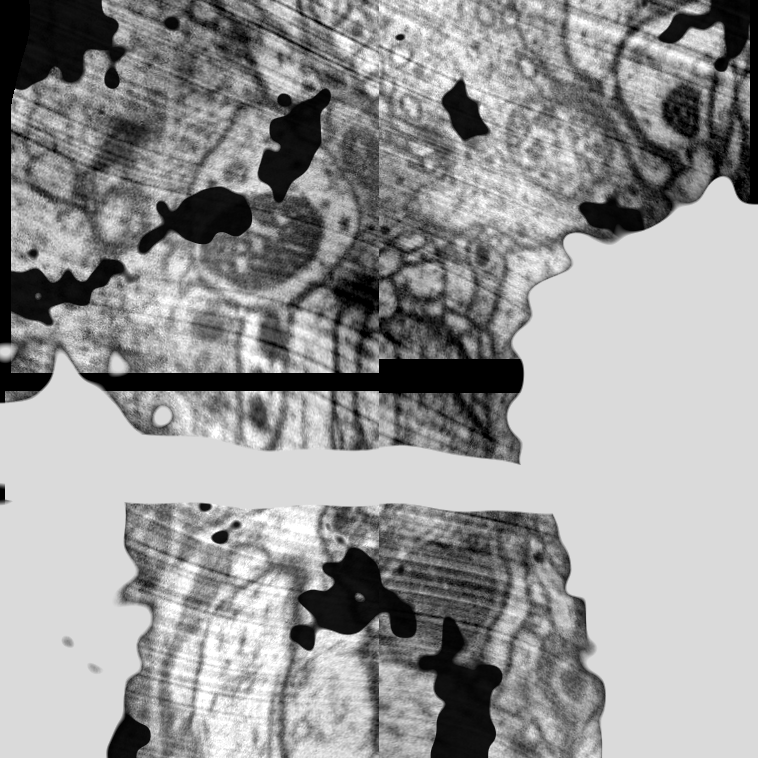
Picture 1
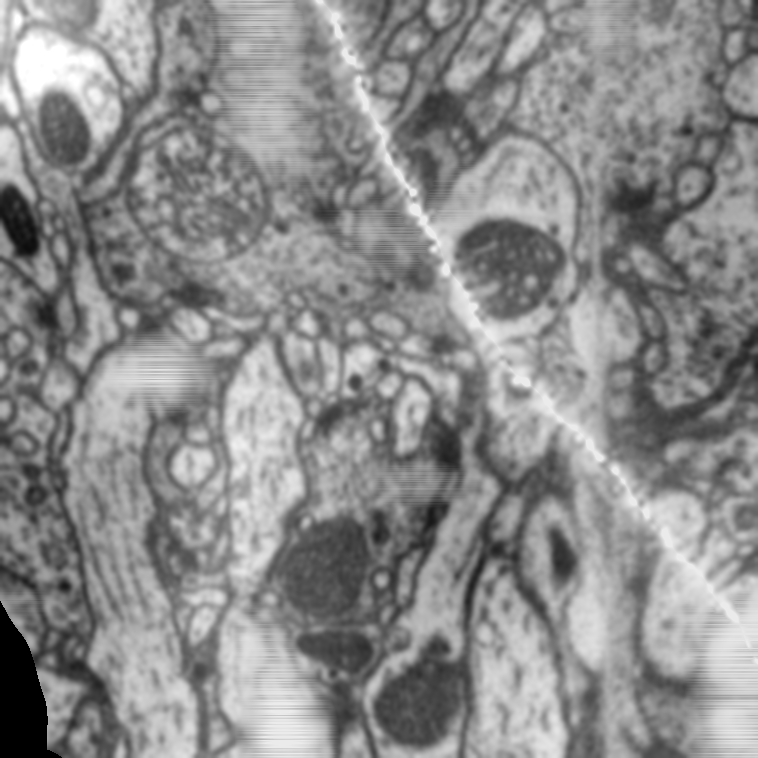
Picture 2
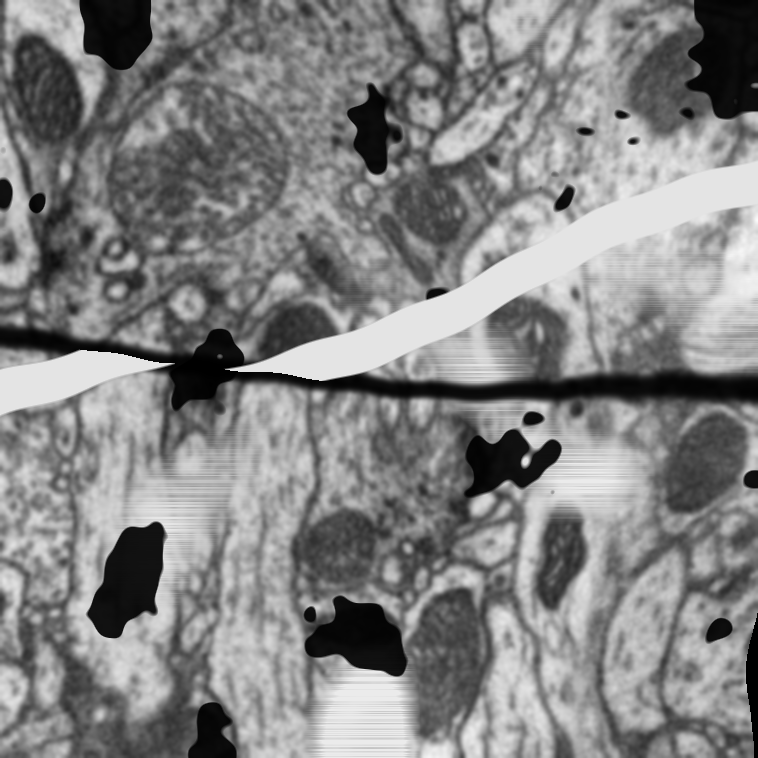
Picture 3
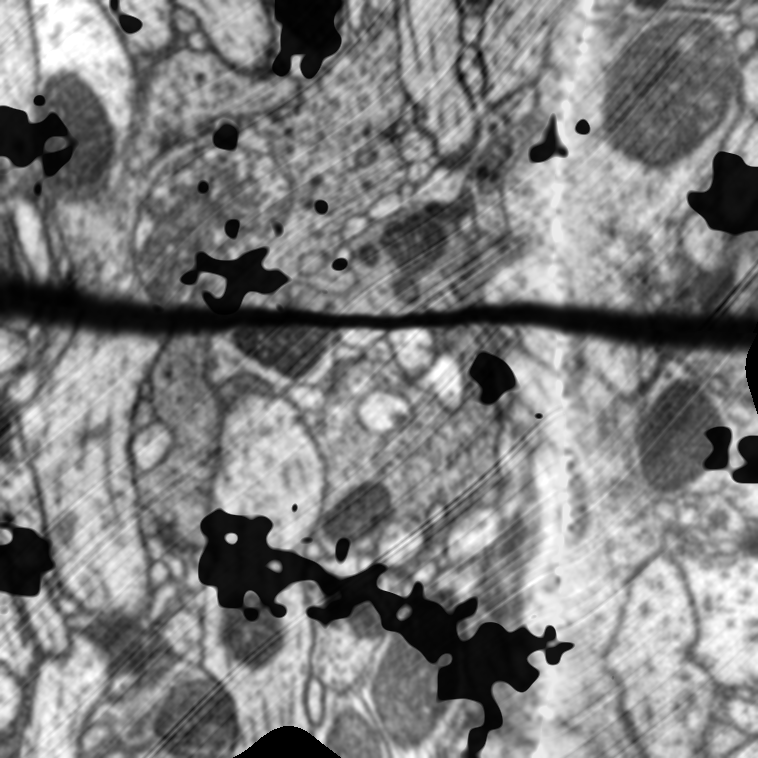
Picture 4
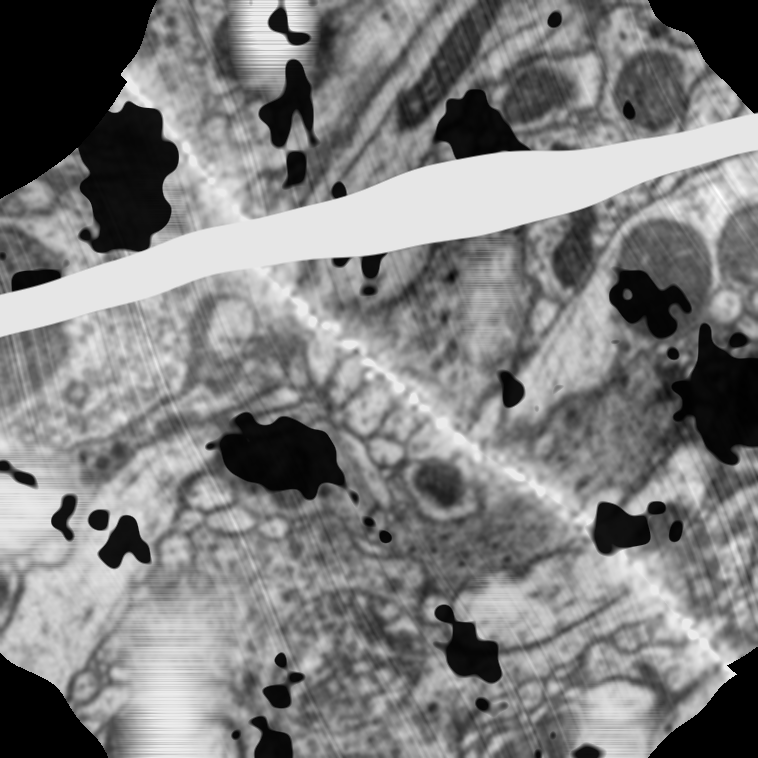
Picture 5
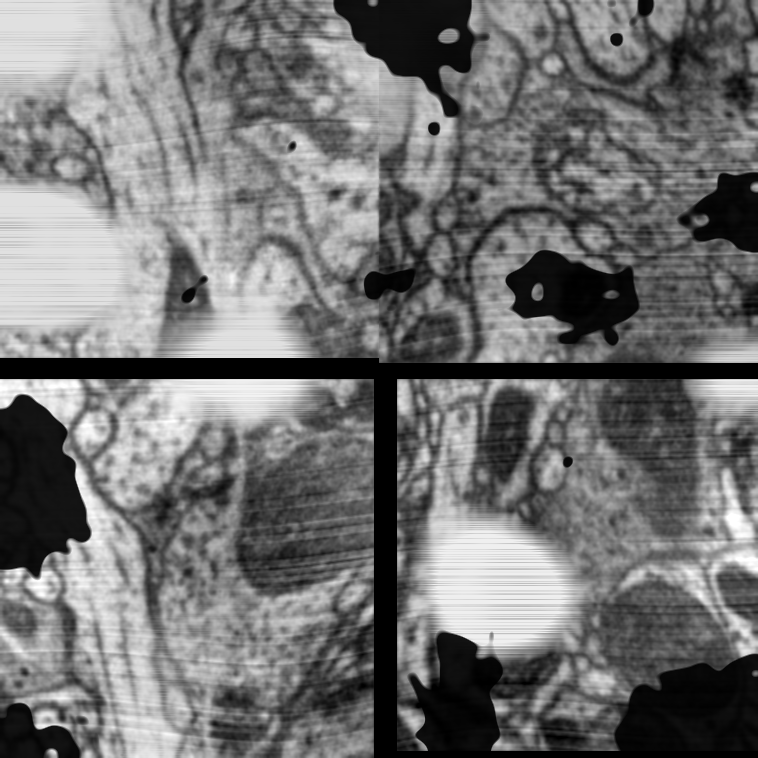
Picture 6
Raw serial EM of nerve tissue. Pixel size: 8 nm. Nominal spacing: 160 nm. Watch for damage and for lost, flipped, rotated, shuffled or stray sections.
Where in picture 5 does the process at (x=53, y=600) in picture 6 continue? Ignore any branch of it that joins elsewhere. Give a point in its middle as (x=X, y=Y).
(x=210, y=491)

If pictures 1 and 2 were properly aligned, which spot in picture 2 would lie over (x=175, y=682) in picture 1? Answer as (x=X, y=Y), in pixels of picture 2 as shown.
(x=584, y=622)

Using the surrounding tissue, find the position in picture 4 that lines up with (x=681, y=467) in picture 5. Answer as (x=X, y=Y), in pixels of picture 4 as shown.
(x=107, y=525)

